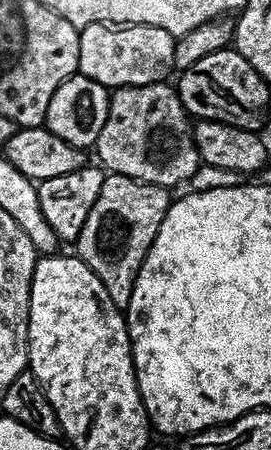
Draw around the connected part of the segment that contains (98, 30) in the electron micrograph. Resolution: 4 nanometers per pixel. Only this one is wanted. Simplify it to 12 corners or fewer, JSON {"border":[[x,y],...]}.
{"border":[[165,27],[79,30],[78,72],[111,91],[167,81]]}

